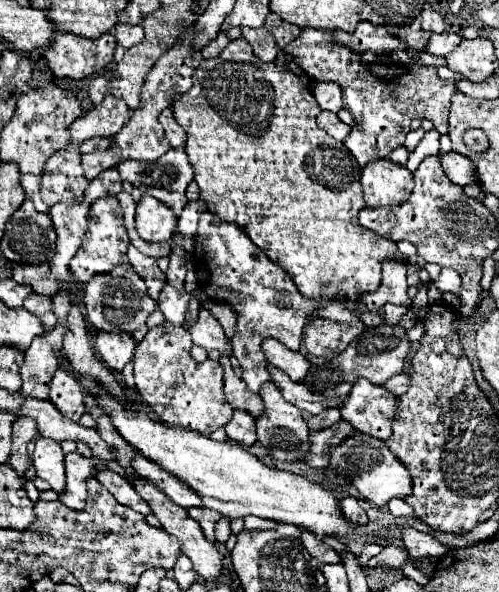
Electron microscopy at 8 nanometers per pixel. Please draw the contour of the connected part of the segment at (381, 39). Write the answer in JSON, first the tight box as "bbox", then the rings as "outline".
{"bbox":[334,22,402,54],"outline":[[[360,22],[354,30],[354,34],[348,32],[334,32],[334,40],[352,48],[354,52],[362,54],[366,50],[372,50],[376,54],[392,52],[392,50],[402,50],[402,40],[394,38],[388,34],[384,26],[374,26],[370,22]]]}

